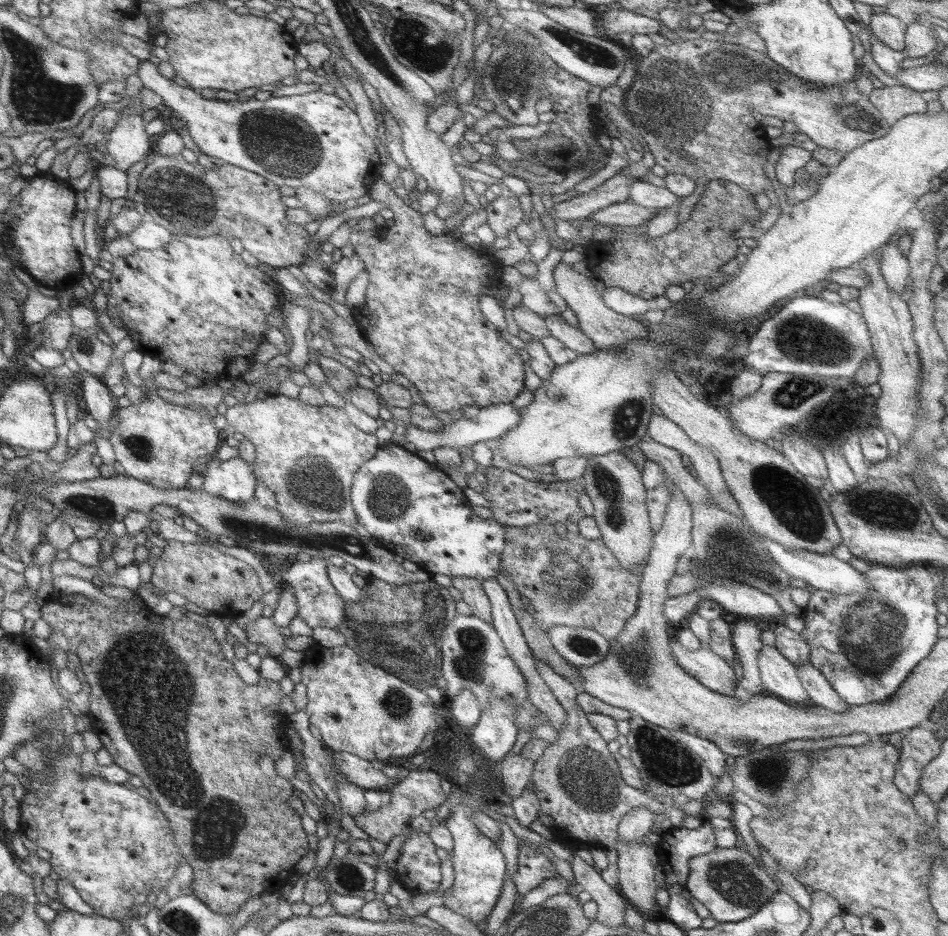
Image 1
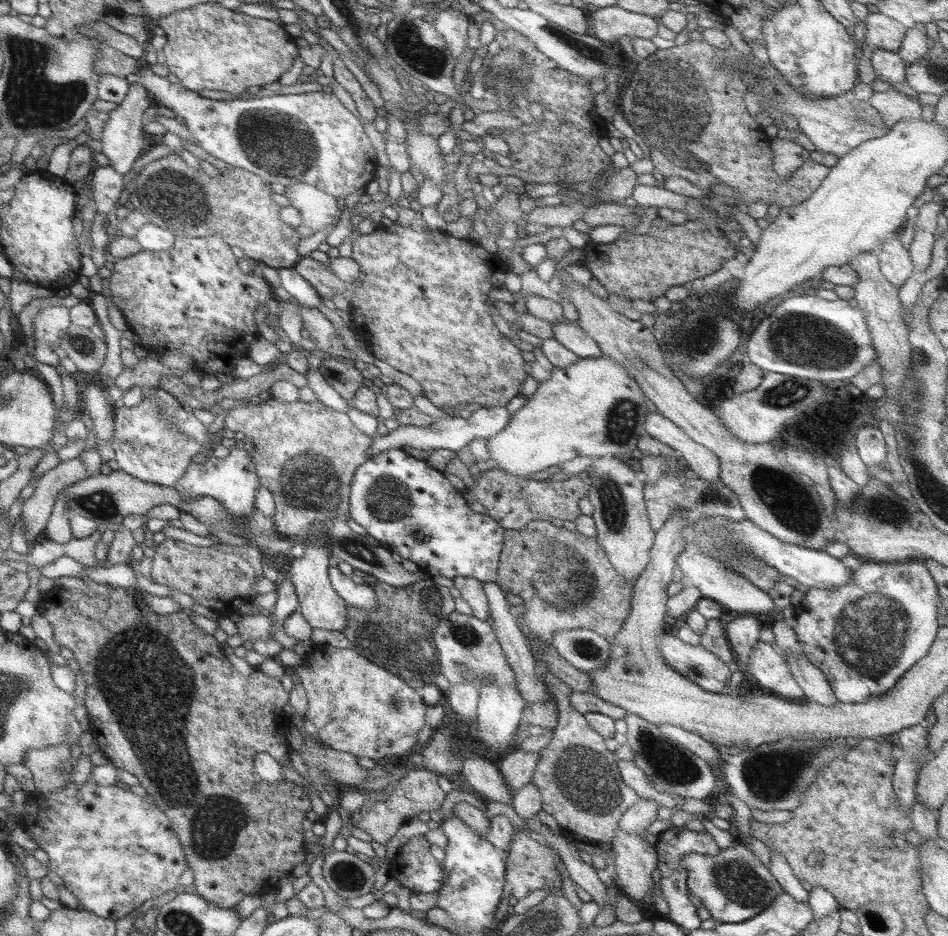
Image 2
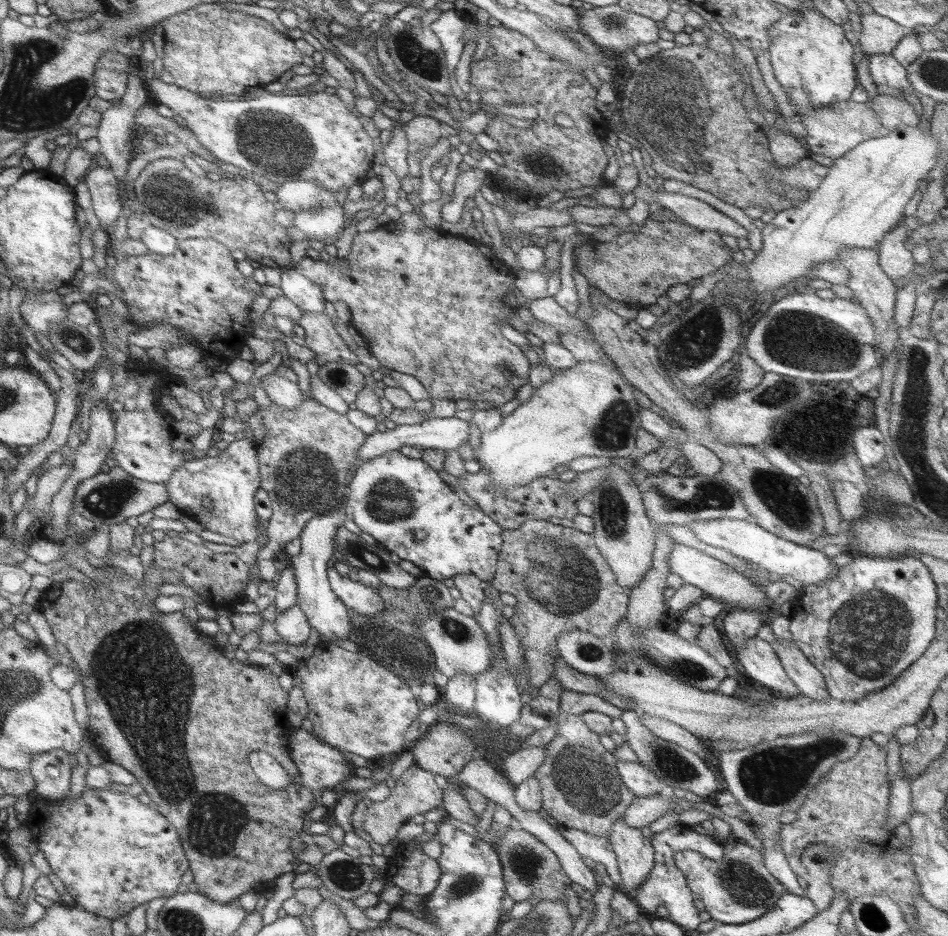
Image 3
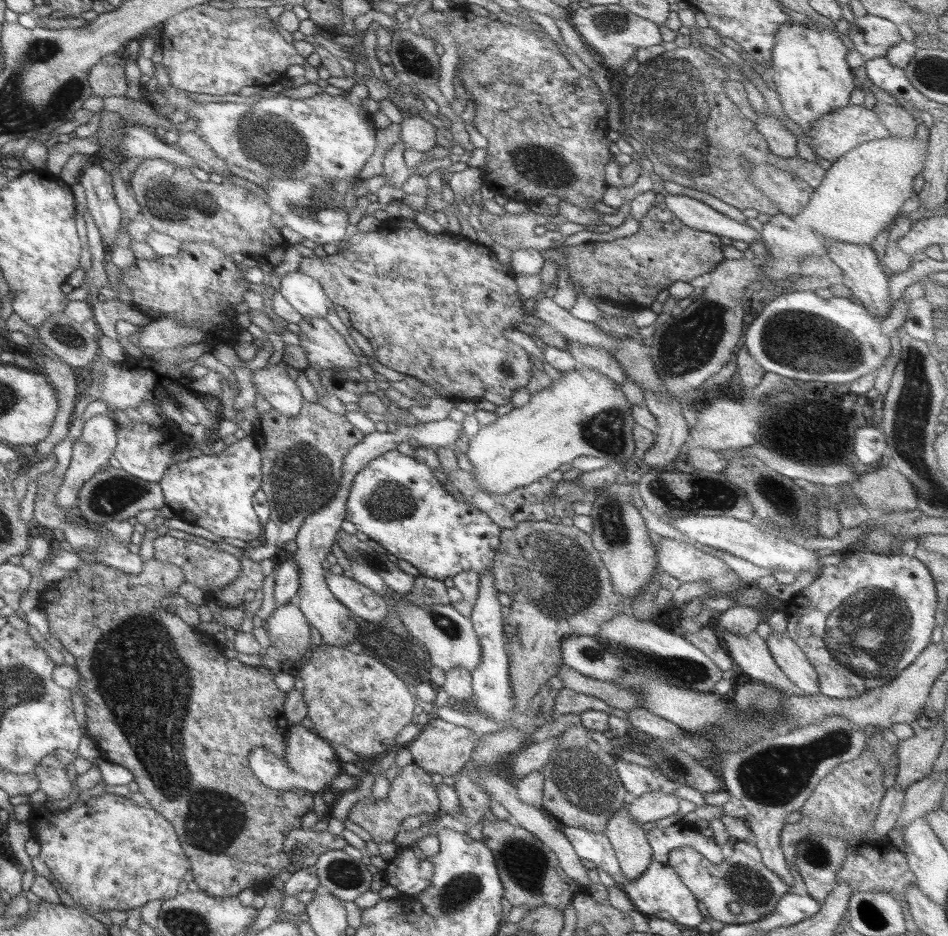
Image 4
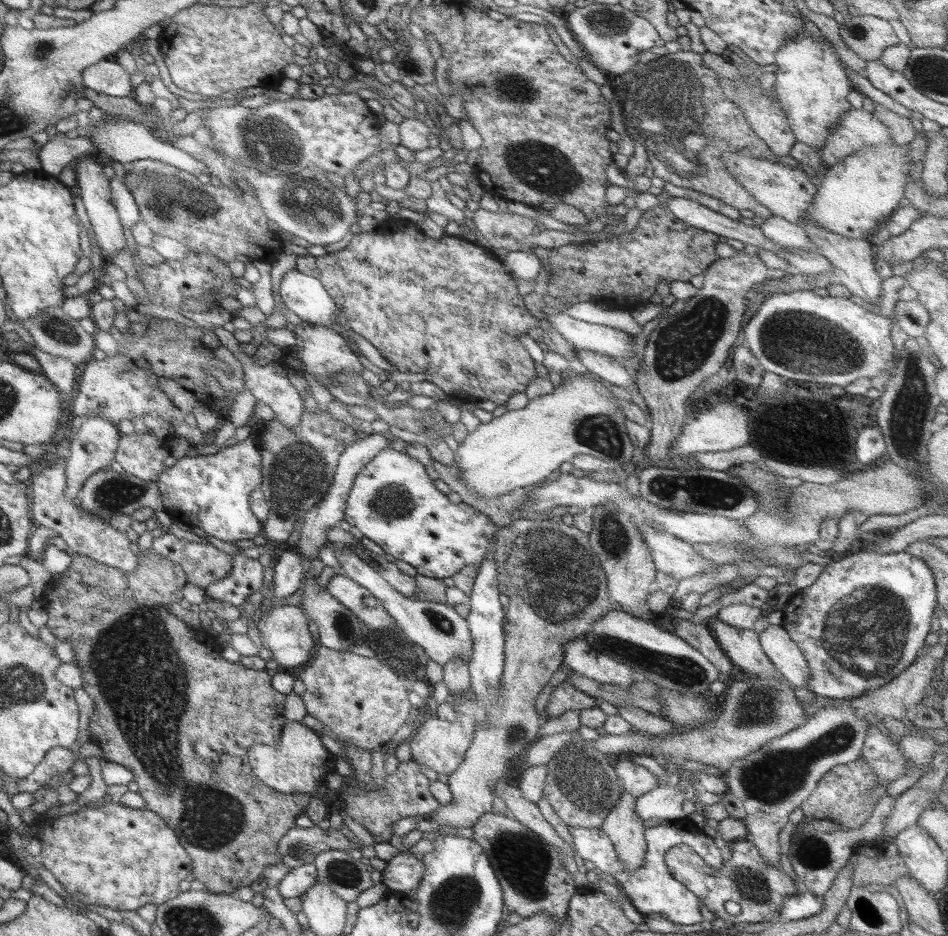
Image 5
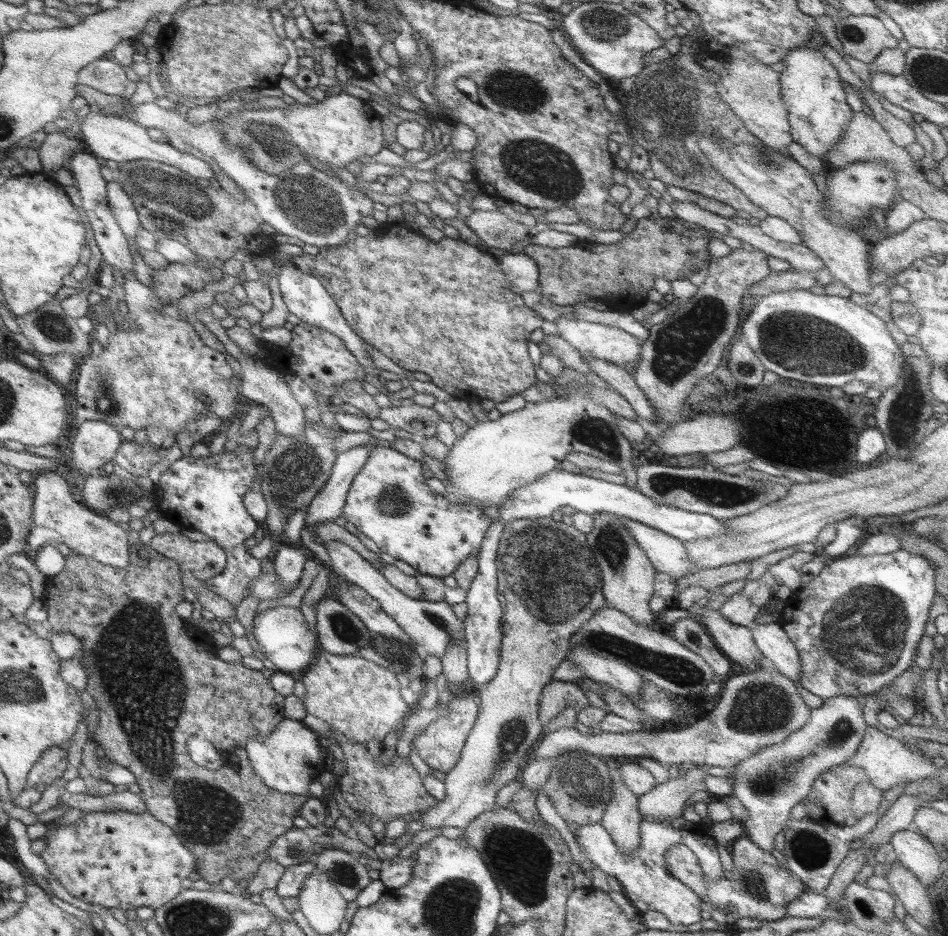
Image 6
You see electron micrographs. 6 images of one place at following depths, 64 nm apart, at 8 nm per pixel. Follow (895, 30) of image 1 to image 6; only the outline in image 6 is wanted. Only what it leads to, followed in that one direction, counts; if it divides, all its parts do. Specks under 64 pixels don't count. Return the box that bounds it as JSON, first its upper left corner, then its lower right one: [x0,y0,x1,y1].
[835,16,897,64]

